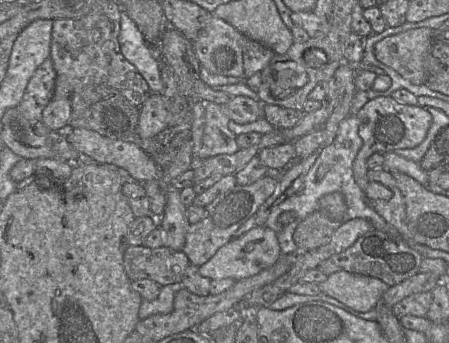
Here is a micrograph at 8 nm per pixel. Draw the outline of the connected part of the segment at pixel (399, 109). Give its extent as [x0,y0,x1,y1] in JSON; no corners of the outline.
[353,96,432,201]

